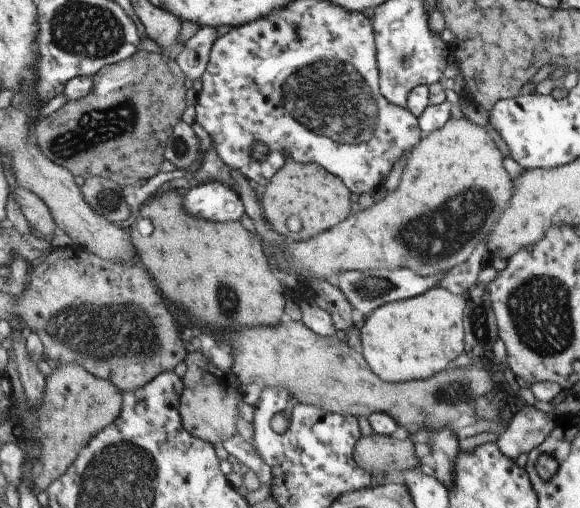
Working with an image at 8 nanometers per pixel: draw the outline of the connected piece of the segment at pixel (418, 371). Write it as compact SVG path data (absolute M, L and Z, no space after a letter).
M432 287L422 294L409 299L384 303L375 308L359 328L361 355L378 378L391 383L422 380L431 377L434 372L444 370L448 362L456 362L464 348L464 333L462 332L462 312L464 298L455 295L442 287Z

